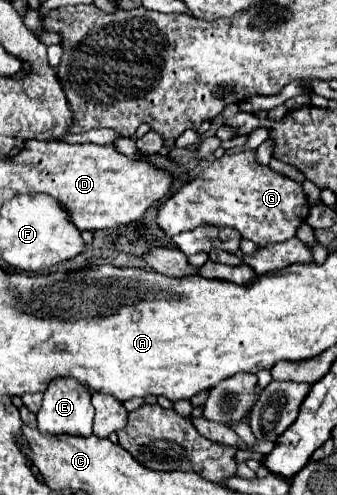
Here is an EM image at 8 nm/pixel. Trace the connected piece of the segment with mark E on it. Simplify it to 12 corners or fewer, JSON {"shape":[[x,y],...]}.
{"shape":[[55,378],[37,414],[41,434],[91,436],[91,392]]}

